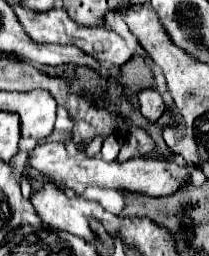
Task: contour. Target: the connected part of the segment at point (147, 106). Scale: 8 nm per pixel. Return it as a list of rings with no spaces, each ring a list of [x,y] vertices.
[[[145,89],[139,93],[139,103],[141,103],[141,113],[143,117],[147,117],[149,121],[157,121],[161,117],[161,113],[165,111],[165,103],[163,103],[163,95],[157,93],[155,89]]]

